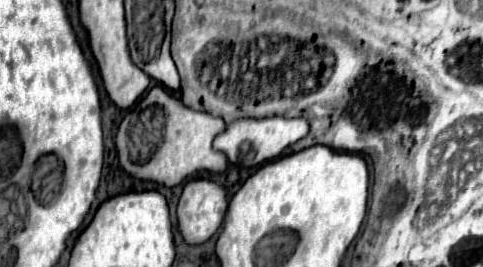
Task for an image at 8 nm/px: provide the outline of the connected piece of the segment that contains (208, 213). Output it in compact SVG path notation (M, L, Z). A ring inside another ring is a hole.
M190 179L180 195L178 201L178 227L188 245L200 245L206 243L222 225L224 213L228 209L228 197L222 185L210 181L210 179Z

